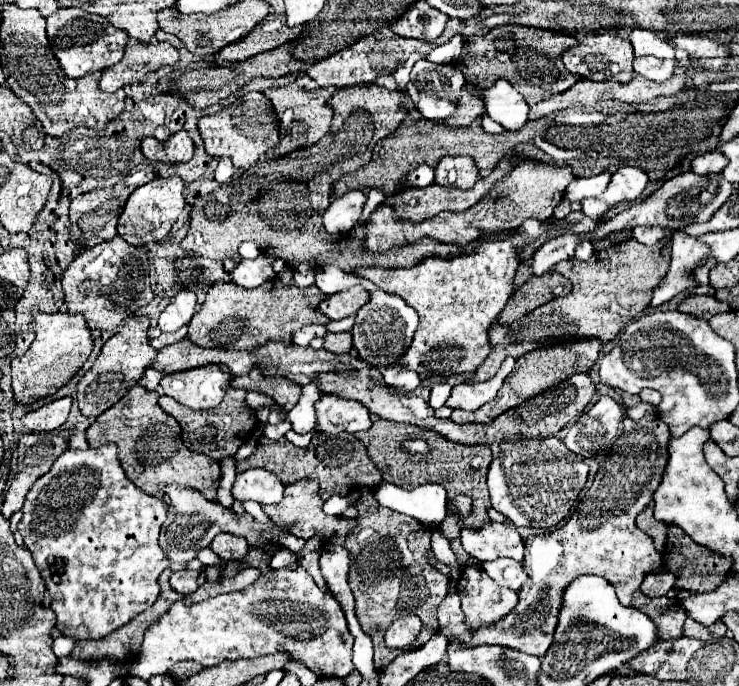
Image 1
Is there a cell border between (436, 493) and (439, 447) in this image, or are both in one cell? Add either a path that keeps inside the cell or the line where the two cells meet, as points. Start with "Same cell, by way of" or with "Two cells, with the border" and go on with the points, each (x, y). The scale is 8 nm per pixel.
Two cells, with the border (383, 481), (391, 482), (405, 489), (414, 489), (416, 486), (432, 482), (443, 484), (447, 490), (448, 500)

